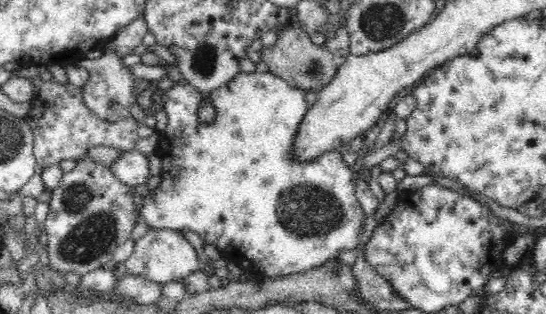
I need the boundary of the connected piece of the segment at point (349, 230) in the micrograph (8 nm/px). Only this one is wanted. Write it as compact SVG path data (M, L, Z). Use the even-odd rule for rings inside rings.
M239 71L229 82L222 87L213 89L211 92L204 94L202 90L190 85L184 78L176 82L168 91L160 92L159 95L163 101L163 111L166 113L167 127L162 134L159 134L159 150L157 155L163 161L161 184L157 189L152 191L150 197L146 197L143 207L139 212L140 219L143 219L154 230L168 229L180 230L191 229L197 233L204 242L214 243L217 249L224 255L227 261L233 261L239 267L244 269L249 277L253 275L265 274L266 277L279 278L287 276L291 273L305 272L318 265L336 259L336 255L341 249L354 249L356 246L356 237L360 235L364 220L360 204L355 196L355 184L352 181L351 166L344 161L343 150L332 150L328 155L321 156L319 159L306 161L306 163L293 163L291 160L291 145L293 137L298 130L298 125L302 123L302 117L305 117L308 109L308 101L306 101L306 92L298 87L291 86L281 77L267 71ZM209 103L214 108L214 121L206 123L200 120L199 114L203 109L203 104Z

